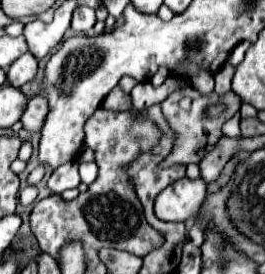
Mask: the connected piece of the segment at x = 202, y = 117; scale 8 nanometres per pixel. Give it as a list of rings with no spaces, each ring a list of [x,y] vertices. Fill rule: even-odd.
[[[184,85],[184,87],[176,89],[174,93],[170,93],[170,95],[162,101],[162,113],[164,113],[164,117],[168,119],[170,127],[176,131],[178,137],[176,137],[176,145],[174,145],[172,153],[160,163],[160,167],[164,169],[164,167],[176,165],[176,163],[182,163],[182,165],[200,163],[200,161],[204,159],[204,155],[206,155],[208,151],[212,151],[212,149],[218,145],[218,141],[220,141],[220,137],[222,137],[222,125],[224,125],[224,121],[230,119],[232,115],[236,115],[236,113],[240,111],[240,105],[242,105],[240,97],[238,97],[236,93],[232,93],[232,91],[230,91],[230,93],[224,93],[224,95],[218,95],[218,93],[202,95],[202,93],[200,93],[198,89],[194,89],[192,85]],[[182,97],[190,97],[190,109],[182,109],[182,107],[180,107],[180,99],[182,99]],[[214,101],[226,103],[226,105],[228,105],[228,111],[226,111],[222,117],[218,117],[218,119],[208,119],[206,113],[204,113],[204,109],[206,109],[210,103],[214,103]]]

